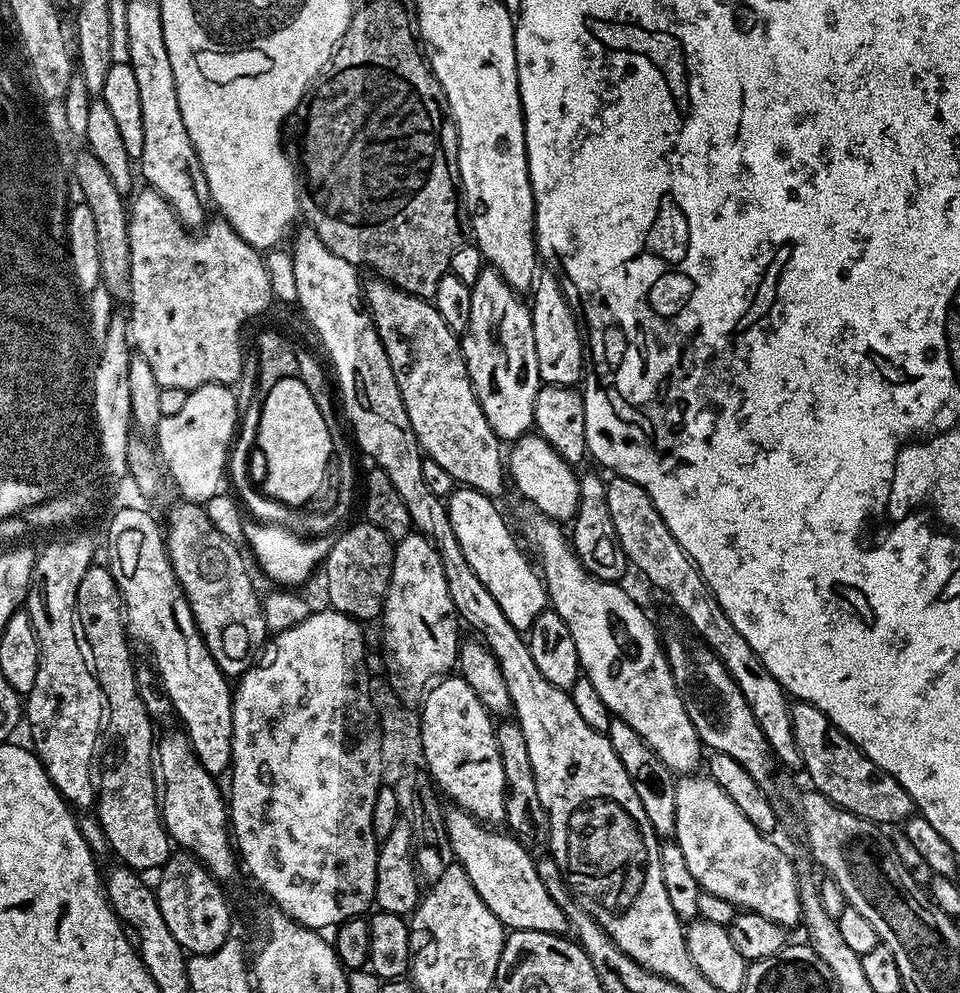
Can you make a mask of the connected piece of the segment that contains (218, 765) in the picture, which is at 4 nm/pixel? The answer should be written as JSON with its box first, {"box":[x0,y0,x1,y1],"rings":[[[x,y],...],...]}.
{"box":[108,508,232,777],"rings":[[[120,508],[112,516],[108,532],[112,535],[112,561],[110,567],[116,585],[120,588],[120,598],[126,609],[126,631],[133,641],[141,640],[152,655],[150,664],[164,688],[167,703],[172,703],[176,716],[181,720],[182,731],[192,745],[198,762],[212,776],[223,777],[232,763],[232,693],[229,677],[214,662],[214,658],[204,645],[196,620],[184,597],[182,586],[172,569],[172,559],[168,557],[166,536],[156,525],[156,520],[140,508]]]}

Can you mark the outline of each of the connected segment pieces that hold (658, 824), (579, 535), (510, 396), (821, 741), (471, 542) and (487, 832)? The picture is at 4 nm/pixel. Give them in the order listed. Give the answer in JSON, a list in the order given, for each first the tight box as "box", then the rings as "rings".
[{"box":[607,718,677,838],"rings":[[[615,718],[610,722],[607,733],[610,746],[614,746],[614,754],[618,754],[618,762],[626,770],[630,782],[634,786],[634,794],[642,802],[642,810],[646,810],[646,818],[650,818],[650,826],[654,826],[656,835],[661,838],[672,838],[676,835],[676,781],[677,777],[668,769],[666,762],[650,750],[650,746],[625,720]]]},{"box":[570,472,630,582],"rings":[[[588,472],[585,476],[583,473],[579,477],[578,506],[575,516],[570,521],[570,543],[582,566],[594,578],[620,582],[623,581],[623,576],[630,572],[630,565],[626,558],[626,550],[622,550],[622,542],[618,542],[618,530],[614,530],[614,521],[610,518],[610,505],[606,502],[608,486],[605,477],[600,477],[601,473],[596,472]]]},{"box":[460,266,540,442],"rings":[[[485,266],[472,285],[470,294],[470,326],[462,334],[460,349],[464,352],[464,361],[474,394],[486,414],[486,422],[502,442],[515,442],[522,436],[529,435],[533,427],[534,398],[540,389],[538,374],[538,354],[534,354],[534,326],[532,310],[519,291],[511,288],[498,274],[495,268]]]},{"box":[792,703,914,826],"rings":[[[793,703],[792,725],[803,771],[808,771],[811,787],[830,803],[881,826],[903,825],[913,815],[914,805],[908,791],[890,773],[879,768],[822,710],[813,704]]]},{"box":[446,486,550,634],"rings":[[[460,486],[447,497],[446,503],[450,526],[454,526],[454,534],[458,534],[458,546],[462,546],[466,562],[470,562],[474,574],[478,574],[482,586],[494,594],[494,602],[498,602],[498,606],[502,606],[502,614],[506,614],[506,622],[521,634],[527,633],[538,614],[549,607],[550,601],[541,573],[516,545],[503,514],[496,509],[497,501],[478,490]]]},{"box":[444,806,569,936],"rings":[[[452,806],[445,811],[444,821],[450,834],[450,846],[455,863],[466,870],[474,890],[482,894],[482,902],[504,924],[505,929],[521,932],[538,930],[555,936],[563,936],[569,931],[568,919],[563,910],[550,898],[542,878],[538,878],[536,860],[529,849],[521,844],[515,836],[504,830],[497,830],[475,820],[469,812]]]}]

